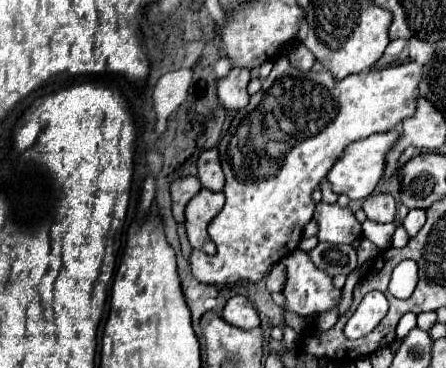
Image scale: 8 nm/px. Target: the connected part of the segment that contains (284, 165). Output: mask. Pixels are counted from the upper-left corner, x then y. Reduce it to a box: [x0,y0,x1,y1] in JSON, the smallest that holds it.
[188,57,424,285]

